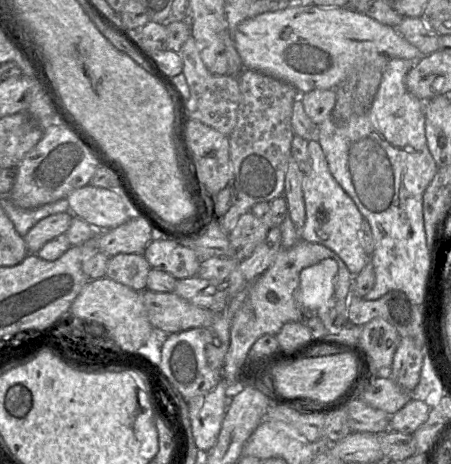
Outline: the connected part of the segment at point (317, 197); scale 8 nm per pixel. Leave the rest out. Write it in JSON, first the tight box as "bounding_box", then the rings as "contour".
{"bounding_box":[299,140,369,276],"contour":[[[317,140],[308,141],[308,153],[311,171],[305,174],[302,183],[306,218],[303,227],[299,229],[300,239],[329,248],[345,263],[352,276],[356,276],[369,261],[369,256],[360,242],[363,216],[330,173],[326,157]]]}

